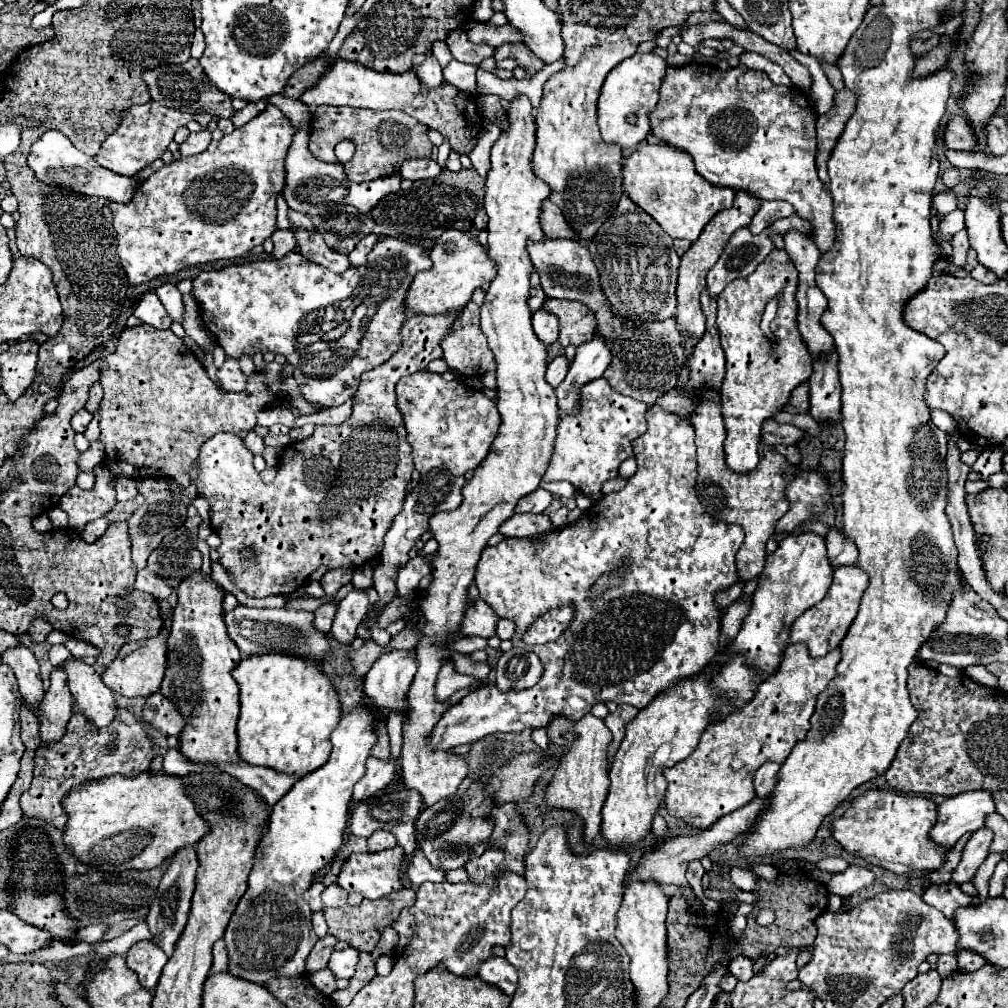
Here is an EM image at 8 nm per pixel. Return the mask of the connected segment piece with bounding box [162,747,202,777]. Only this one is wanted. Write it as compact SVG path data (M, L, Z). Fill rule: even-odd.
M178 747L174 749L168 749L168 753L164 755L164 767L162 767L164 773L168 775L180 775L180 777L188 777L190 773L194 771L202 771L202 767L196 767L192 763L188 763L182 753L178 751Z

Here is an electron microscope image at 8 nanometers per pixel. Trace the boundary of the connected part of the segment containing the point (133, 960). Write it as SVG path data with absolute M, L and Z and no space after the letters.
M138 941L126 953L128 967L138 975L142 987L154 989L168 957L152 941Z

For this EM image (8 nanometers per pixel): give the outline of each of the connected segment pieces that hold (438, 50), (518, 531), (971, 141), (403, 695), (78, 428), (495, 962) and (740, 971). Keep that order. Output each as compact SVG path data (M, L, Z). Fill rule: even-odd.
M436 41L434 45L432 45L432 55L438 59L438 63L442 65L442 67L446 67L454 57L452 57L452 53L450 53L450 49L448 49L448 45L444 43L444 41Z
M516 513L512 519L504 521L500 533L506 537L530 537L536 533L544 533L552 527L546 515L532 515L532 513Z
M960 115L952 117L944 133L944 143L948 149L954 149L954 151L974 151L976 135L970 121Z
M406 651L380 655L366 675L364 693L382 709L408 715L408 689L416 675L416 661Z
M80 409L74 417L72 417L72 429L76 431L76 433L84 433L84 429L86 429L86 425L92 421L92 415L90 415L90 411L86 411L86 409Z
M488 957L484 963L480 963L478 977L490 985L496 985L506 995L512 995L516 989L516 969L506 961L506 957Z
M738 955L736 959L732 959L728 971L732 975L736 975L736 979L740 979L740 981L748 981L754 975L754 961L744 955Z

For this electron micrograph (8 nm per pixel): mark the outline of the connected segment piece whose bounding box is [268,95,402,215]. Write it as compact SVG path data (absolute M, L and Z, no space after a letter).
M272 95L272 99L268 99L268 103L276 105L292 123L292 127L296 129L294 133L294 141L288 149L286 155L286 187L284 187L284 197L288 201L288 205L296 211L302 211L306 215L326 215L328 211L334 209L334 205L354 205L358 211L368 213L382 197L386 197L388 193L396 193L400 191L400 175L388 175L384 179L376 179L376 181L368 181L368 183L352 183L346 179L342 163L330 165L324 161L318 161L310 151L308 151L308 139L310 139L310 107L302 101L296 99L288 99L284 95Z

